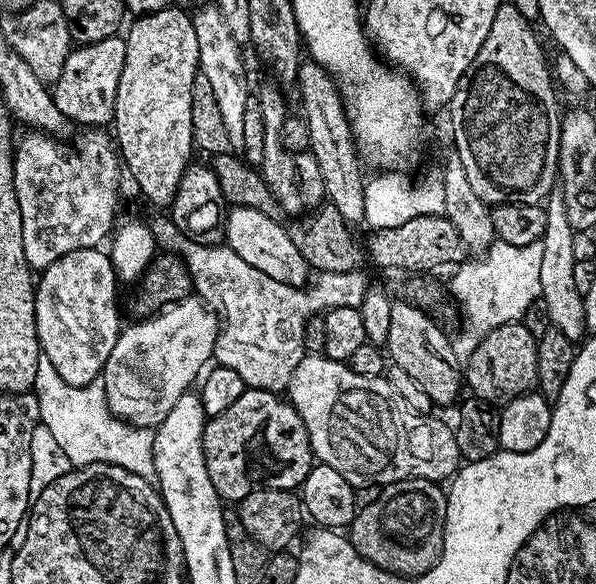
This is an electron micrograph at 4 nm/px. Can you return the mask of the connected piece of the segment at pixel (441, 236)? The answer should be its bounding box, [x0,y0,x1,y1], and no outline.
[368,215,466,272]

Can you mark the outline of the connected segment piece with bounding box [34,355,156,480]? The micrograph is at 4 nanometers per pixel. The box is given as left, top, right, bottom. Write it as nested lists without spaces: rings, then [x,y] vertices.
[[[40,355],[34,394],[40,403],[40,423],[50,430],[50,434],[54,434],[58,447],[64,451],[66,458],[70,458],[73,466],[85,468],[91,464],[113,464],[147,480],[155,477],[155,431],[128,424],[109,410],[103,383],[93,382],[81,388],[70,386],[60,377],[58,370],[54,370],[50,358]]]

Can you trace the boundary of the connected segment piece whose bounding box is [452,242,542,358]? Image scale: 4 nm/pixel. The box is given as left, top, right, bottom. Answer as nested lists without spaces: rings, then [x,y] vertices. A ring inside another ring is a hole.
[[[496,242],[487,253],[479,258],[473,259],[473,264],[467,265],[468,284],[456,284],[452,288],[452,296],[460,303],[464,311],[464,320],[472,332],[464,332],[458,340],[458,352],[461,357],[466,358],[478,346],[481,334],[494,330],[498,326],[506,326],[523,321],[527,307],[535,299],[540,298],[539,283],[541,281],[541,259],[542,243],[531,244],[530,246],[510,246],[503,242]]]

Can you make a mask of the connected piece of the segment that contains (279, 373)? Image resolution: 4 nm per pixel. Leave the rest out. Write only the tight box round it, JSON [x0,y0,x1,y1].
[150,215,370,393]

